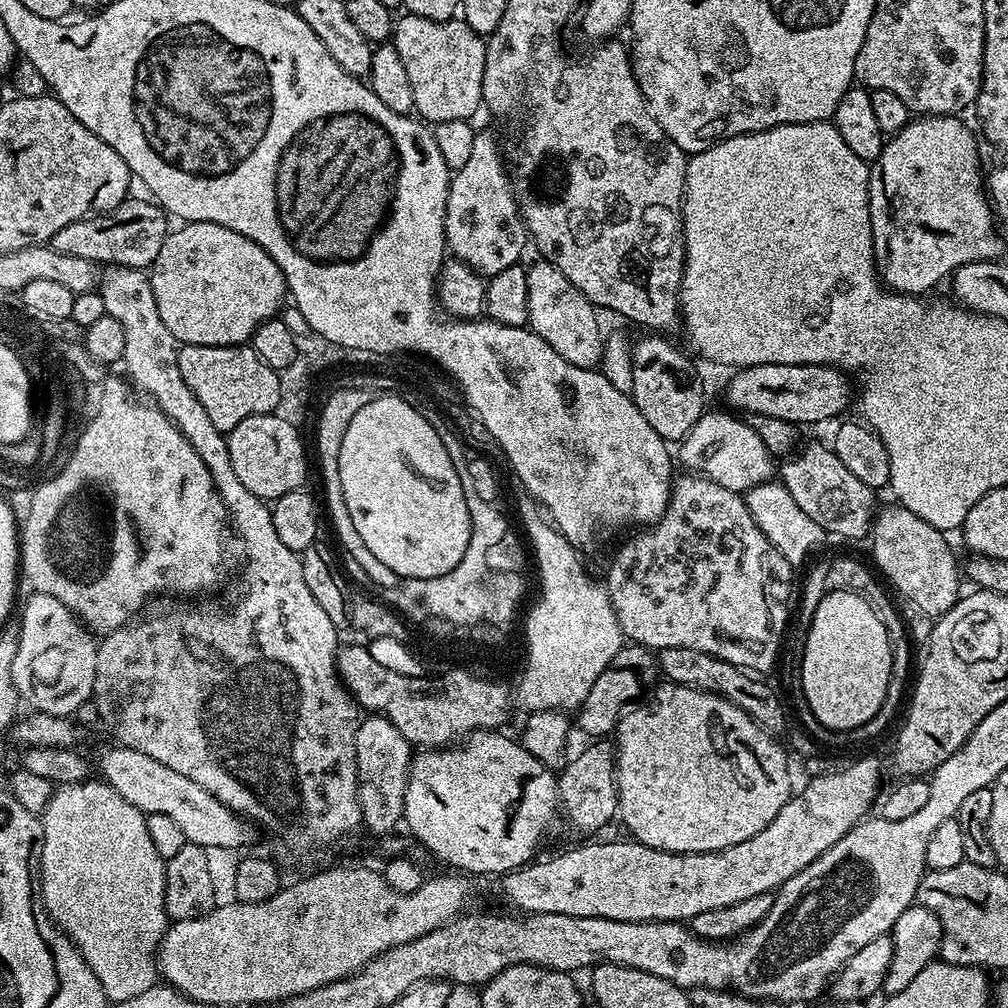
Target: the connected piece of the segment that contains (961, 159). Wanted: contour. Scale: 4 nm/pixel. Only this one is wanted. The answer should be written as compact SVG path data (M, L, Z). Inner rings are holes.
M917 115L909 119L907 126L895 136L885 139L884 149L876 160L871 161L868 169L868 205L870 206L870 226L872 227L872 245L876 259L876 271L885 288L906 296L923 297L939 280L947 281L956 269L966 262L975 260L995 260L1001 255L1004 240L996 233L997 217L994 215L994 204L986 191L986 176L980 173L980 148L976 145L976 136L955 116Z

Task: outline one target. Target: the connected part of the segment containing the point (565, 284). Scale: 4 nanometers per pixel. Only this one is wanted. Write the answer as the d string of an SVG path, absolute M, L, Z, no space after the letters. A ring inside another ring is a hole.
M543 258L537 264L528 264L528 323L544 341L566 362L583 368L596 368L604 356L604 333L598 324L598 310L584 294L570 282L562 270L558 270Z

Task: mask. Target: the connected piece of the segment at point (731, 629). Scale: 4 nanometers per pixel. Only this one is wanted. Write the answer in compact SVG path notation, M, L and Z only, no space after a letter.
M699 474L677 475L672 481L672 493L668 499L666 510L662 518L655 524L637 531L633 540L628 540L616 552L612 565L608 568L608 580L606 587L609 598L612 600L614 614L617 616L618 626L623 635L633 640L636 644L645 644L648 648L659 650L661 648L673 648L674 646L686 646L686 650L702 650L702 654L710 654L714 658L722 658L734 666L753 674L765 674L776 664L776 655L780 652L780 635L788 624L788 599L792 596L792 572L794 565L789 560L782 558L782 554L762 534L758 522L748 509L747 499L739 492L726 490L718 482L709 480L707 476Z

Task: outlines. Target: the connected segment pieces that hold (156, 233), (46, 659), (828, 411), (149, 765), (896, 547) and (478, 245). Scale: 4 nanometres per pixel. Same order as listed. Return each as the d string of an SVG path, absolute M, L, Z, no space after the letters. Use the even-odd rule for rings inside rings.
M126 198L109 212L85 216L83 220L58 230L50 242L51 248L62 254L86 258L97 266L151 269L158 258L158 250L162 250L162 242L168 237L170 220L164 209L151 199L132 199Z
M33 591L32 597L24 604L24 621L18 624L18 654L14 654L14 686L18 686L20 699L35 711L71 717L87 700L92 699L92 687L96 677L97 641L77 620L76 615L58 598L50 598L50 594Z
M749 364L741 367L728 380L724 388L724 400L737 413L769 415L770 418L784 419L797 426L820 424L832 420L848 404L849 377L831 364Z
M123 746L108 748L100 756L100 772L103 783L109 784L130 806L145 814L166 814L177 824L189 844L197 844L209 850L215 848L244 848L256 840L257 825L246 816L240 816L230 806L218 802L214 794L202 790L198 782L190 782L178 774L178 770L170 770L170 766L162 766L162 762L154 762L150 754L142 754L138 750L130 750Z
M895 502L889 504L889 508L881 507L875 513L870 529L872 556L877 564L875 567L878 572L878 567L880 567L879 575L888 576L887 583L889 585L892 583L918 611L925 612L926 615L932 616L931 618L939 618L956 605L962 592L960 589L962 568L959 563L956 565L956 556L952 553L951 546L948 545L949 537L939 532L934 526L930 526L930 522L922 522L918 514L910 514L910 510L906 510L902 505Z
M477 131L474 138L474 151L470 154L466 166L455 169L448 185L446 198L446 222L444 223L444 243L447 251L455 259L469 264L475 272L485 278L491 278L506 270L506 266L521 263L520 255L524 247L529 247L530 237L520 217L520 207L516 205L516 193L512 191L512 181L506 160L500 157L500 148L488 132Z

